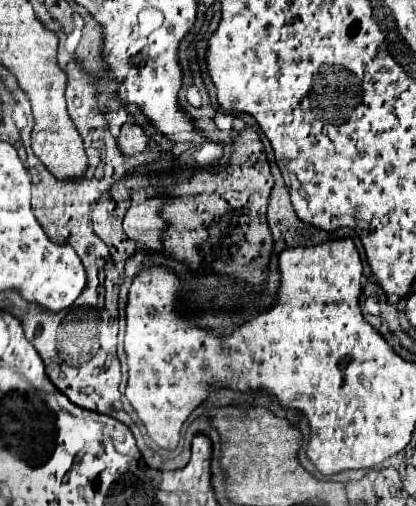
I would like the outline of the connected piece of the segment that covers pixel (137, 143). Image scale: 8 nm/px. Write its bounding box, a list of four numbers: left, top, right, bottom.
[116,118,148,156]

